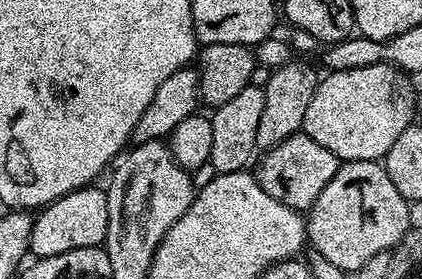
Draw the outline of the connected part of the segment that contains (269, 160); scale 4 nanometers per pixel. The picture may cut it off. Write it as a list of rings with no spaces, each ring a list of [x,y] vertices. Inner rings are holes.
[[[301,131],[284,138],[275,148],[267,148],[261,153],[257,161],[256,175],[258,184],[276,202],[284,202],[284,206],[294,208],[300,213],[305,213],[320,198],[324,186],[332,182],[339,166],[339,158],[332,154],[332,150],[324,150],[320,142],[312,142],[306,133]],[[262,156],[262,161],[261,160]]]

